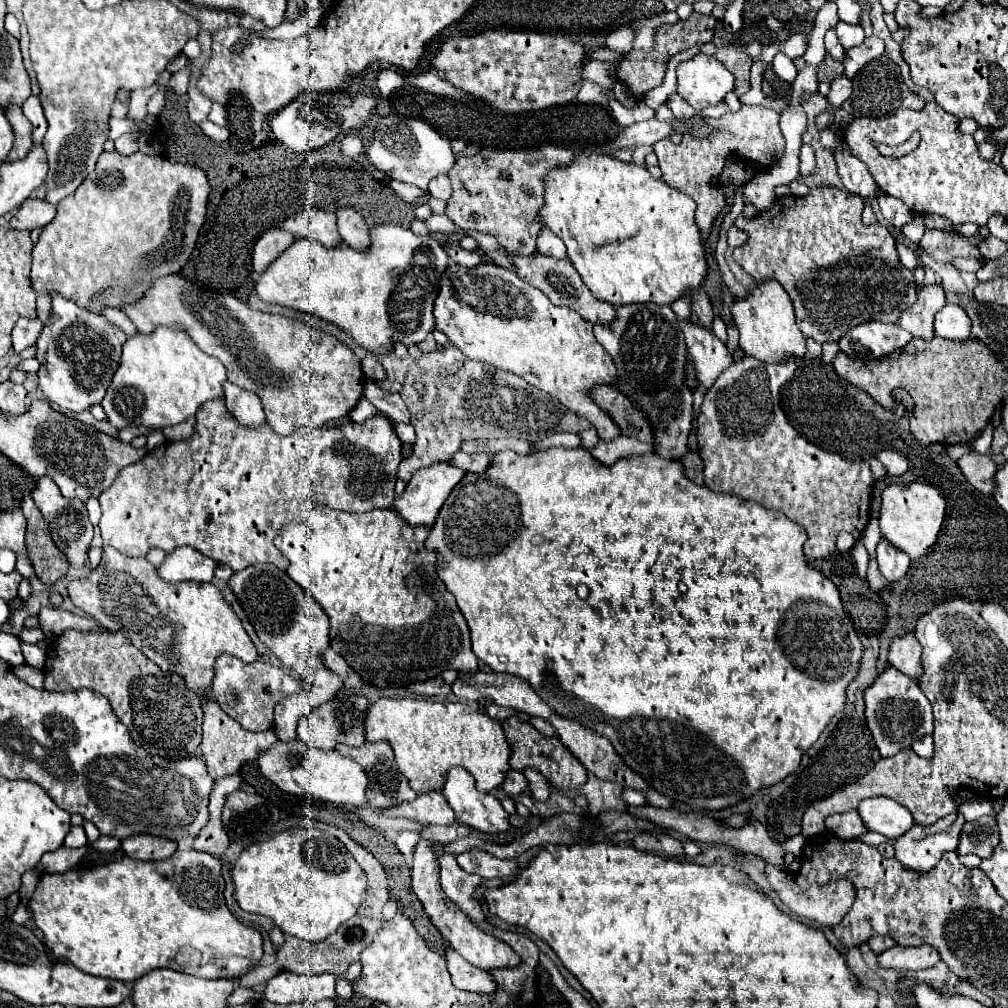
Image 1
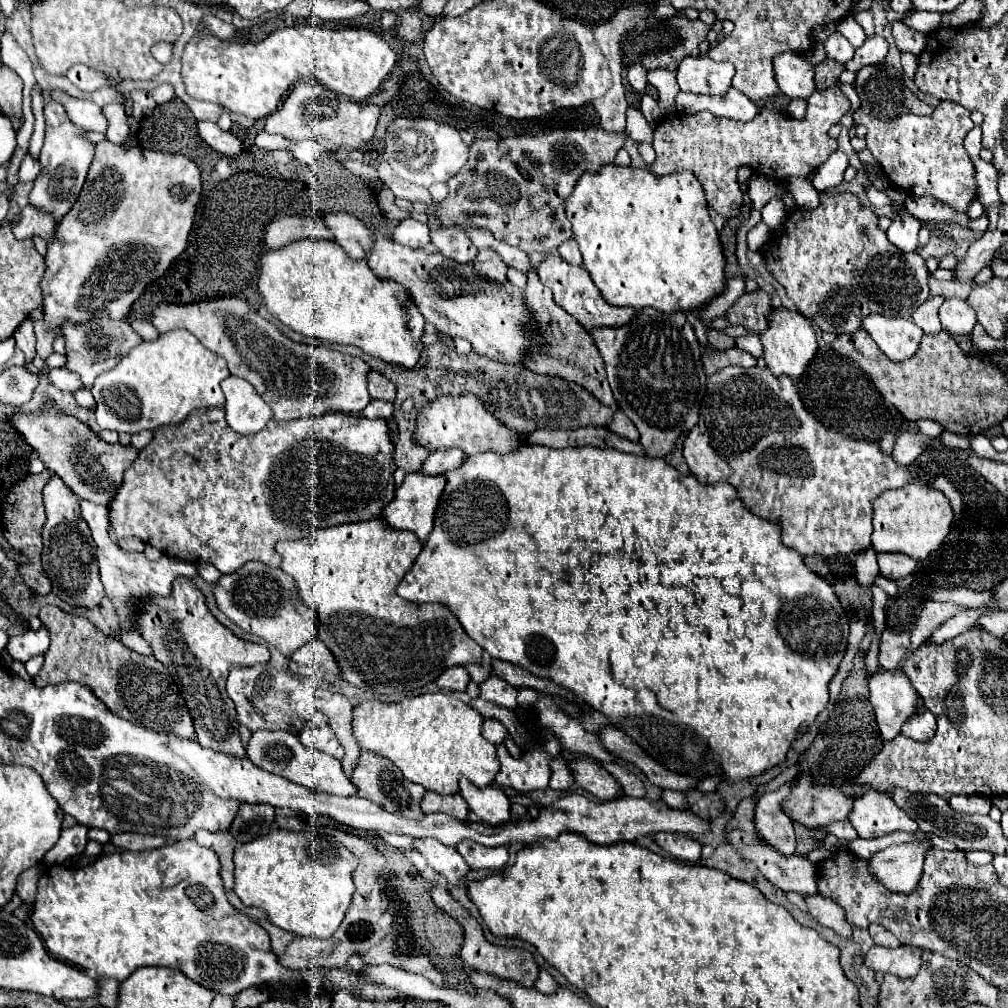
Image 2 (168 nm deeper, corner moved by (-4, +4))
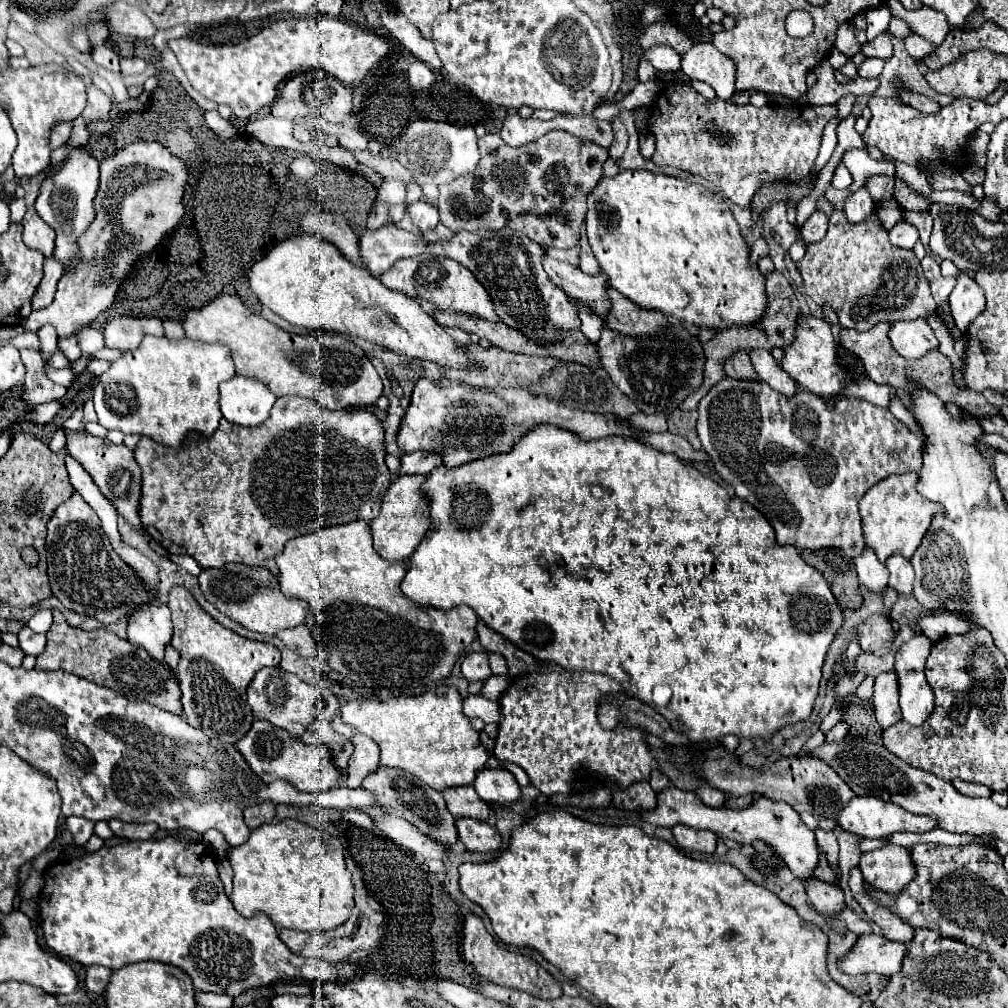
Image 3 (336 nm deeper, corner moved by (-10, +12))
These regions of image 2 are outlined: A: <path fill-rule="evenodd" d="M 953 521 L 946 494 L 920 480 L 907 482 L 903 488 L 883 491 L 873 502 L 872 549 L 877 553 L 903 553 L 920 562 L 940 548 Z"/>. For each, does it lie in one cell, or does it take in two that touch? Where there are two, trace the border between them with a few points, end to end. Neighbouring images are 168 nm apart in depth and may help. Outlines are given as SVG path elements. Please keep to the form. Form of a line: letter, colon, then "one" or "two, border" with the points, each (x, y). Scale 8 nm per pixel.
A: one

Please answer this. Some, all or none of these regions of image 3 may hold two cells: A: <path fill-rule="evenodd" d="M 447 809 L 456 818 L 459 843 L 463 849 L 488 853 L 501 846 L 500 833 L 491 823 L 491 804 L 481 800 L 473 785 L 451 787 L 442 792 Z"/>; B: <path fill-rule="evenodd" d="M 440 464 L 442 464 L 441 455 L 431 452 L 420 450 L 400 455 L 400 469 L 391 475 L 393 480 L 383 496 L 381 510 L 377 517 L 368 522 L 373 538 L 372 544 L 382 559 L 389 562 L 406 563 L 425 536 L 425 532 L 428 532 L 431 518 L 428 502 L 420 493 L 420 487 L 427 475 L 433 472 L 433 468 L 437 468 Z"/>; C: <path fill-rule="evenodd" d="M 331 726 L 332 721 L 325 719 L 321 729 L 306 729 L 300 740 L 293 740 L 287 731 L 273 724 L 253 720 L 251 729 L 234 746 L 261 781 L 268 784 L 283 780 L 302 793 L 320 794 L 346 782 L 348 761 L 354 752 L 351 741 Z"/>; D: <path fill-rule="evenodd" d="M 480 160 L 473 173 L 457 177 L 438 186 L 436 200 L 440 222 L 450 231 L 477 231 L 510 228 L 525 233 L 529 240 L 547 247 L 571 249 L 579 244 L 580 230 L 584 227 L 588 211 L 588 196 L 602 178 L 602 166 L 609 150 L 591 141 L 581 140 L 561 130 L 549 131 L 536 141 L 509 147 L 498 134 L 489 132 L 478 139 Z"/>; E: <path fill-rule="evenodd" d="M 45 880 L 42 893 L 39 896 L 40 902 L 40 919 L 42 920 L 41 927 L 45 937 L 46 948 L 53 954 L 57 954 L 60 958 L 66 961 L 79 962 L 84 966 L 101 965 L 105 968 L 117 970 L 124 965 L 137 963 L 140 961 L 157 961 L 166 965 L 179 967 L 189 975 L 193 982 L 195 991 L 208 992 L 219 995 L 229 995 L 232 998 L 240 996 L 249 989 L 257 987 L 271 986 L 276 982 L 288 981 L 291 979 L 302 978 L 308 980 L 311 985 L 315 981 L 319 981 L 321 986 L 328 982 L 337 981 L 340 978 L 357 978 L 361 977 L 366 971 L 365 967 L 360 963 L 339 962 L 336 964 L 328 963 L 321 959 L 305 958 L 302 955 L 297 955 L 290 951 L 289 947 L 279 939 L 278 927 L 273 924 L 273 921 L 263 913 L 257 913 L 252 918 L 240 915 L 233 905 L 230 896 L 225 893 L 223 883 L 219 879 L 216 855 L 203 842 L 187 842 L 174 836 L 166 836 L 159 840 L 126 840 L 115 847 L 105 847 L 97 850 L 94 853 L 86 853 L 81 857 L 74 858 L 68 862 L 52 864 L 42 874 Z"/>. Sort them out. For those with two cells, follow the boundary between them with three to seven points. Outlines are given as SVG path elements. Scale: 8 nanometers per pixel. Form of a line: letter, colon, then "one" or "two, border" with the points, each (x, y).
A: two, border (456, 818), (460, 815), (471, 816), (482, 821), (490, 821)
B: two, border (425, 477), (418, 473), (413, 473), (397, 475), (393, 479)
C: two, border (299, 740), (325, 748), (330, 755), (332, 764), (338, 770), (342, 782)
D: one
E: one

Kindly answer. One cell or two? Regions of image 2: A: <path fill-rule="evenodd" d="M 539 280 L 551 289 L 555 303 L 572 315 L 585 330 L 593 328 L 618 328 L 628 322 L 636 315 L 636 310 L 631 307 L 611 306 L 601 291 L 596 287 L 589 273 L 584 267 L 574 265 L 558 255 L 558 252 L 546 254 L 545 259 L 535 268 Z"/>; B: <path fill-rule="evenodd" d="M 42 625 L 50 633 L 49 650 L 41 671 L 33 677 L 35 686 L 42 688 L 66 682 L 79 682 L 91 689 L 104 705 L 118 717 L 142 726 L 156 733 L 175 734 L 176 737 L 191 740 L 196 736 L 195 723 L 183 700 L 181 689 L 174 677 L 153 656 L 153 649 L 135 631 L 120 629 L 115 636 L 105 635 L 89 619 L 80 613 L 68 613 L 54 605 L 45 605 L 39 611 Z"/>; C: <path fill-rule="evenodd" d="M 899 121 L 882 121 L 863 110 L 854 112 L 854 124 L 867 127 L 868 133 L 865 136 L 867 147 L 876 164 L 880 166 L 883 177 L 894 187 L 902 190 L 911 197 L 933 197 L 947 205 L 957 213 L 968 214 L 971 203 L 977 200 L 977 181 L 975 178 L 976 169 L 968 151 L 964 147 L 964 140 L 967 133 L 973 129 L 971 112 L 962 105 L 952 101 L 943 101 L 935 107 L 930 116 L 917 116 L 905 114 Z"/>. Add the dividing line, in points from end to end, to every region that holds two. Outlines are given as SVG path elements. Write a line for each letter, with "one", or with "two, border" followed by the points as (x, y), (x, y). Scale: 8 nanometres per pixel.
A: one
B: two, border (114, 636), (140, 654), (151, 657)
C: one

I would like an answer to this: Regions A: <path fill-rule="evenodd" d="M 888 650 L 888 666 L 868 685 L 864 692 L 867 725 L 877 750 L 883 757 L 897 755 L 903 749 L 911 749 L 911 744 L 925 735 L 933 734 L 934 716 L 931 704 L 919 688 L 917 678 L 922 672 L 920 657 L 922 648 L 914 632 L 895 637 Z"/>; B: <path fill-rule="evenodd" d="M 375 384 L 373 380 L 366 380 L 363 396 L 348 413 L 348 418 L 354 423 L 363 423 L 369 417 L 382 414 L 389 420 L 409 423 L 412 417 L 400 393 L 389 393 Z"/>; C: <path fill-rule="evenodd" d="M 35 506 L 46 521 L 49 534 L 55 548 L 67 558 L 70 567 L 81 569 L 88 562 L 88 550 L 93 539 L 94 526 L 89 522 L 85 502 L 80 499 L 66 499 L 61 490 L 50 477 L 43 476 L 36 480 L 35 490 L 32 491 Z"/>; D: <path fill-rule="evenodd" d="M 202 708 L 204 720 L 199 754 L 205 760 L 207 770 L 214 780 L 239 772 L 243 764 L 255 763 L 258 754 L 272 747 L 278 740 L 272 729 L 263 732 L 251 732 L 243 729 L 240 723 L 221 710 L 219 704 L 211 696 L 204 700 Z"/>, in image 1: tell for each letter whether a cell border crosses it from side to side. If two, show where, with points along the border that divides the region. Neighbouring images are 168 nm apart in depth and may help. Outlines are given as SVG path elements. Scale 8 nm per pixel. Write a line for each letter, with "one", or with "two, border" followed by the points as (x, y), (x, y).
A: two, border (888, 666), (894, 667), (900, 672), (916, 679)
B: two, border (363, 396), (372, 404), (380, 413)
C: one
D: one

